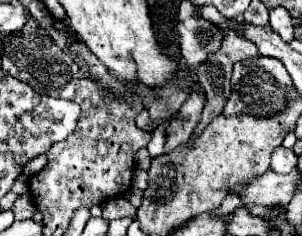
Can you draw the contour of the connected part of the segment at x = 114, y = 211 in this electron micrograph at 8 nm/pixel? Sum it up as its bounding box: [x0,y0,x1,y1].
[102,197,137,220]

